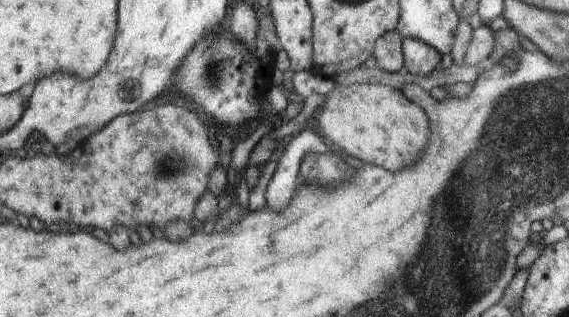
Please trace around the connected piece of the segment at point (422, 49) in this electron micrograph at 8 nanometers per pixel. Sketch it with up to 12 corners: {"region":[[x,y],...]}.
{"region":[[402,38],[405,69],[428,76],[441,54],[426,43]]}

